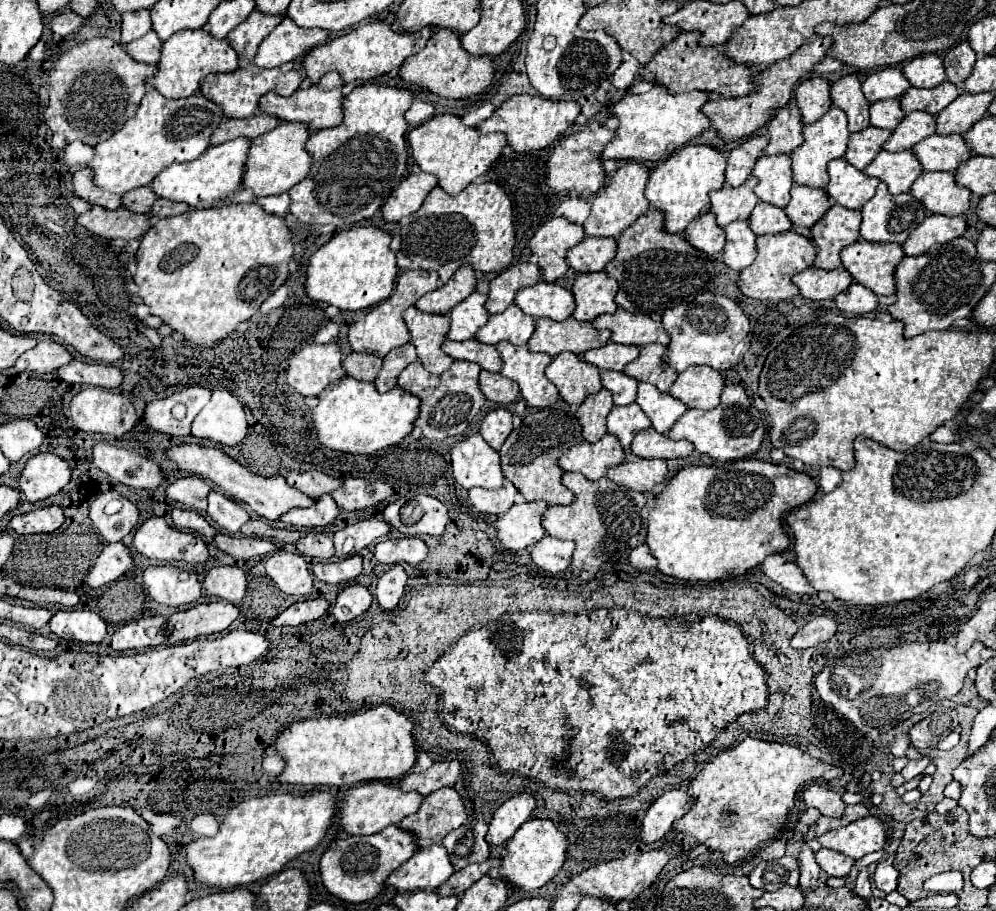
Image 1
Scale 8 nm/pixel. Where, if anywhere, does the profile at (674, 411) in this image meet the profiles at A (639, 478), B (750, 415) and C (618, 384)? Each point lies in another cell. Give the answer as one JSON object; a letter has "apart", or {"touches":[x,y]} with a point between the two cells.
{"A":"apart","B":{"touches":[676,420]},"C":{"touches":[636,391]}}

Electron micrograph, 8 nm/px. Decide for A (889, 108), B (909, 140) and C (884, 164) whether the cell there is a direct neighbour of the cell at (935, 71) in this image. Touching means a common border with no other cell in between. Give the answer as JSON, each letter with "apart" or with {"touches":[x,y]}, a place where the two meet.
{"A":"apart","B":"apart","C":"apart"}

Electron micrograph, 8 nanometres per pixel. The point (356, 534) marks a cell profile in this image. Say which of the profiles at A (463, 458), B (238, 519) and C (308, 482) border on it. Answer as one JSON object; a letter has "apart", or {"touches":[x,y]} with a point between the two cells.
{"A":"apart","B":"apart","C":"apart"}

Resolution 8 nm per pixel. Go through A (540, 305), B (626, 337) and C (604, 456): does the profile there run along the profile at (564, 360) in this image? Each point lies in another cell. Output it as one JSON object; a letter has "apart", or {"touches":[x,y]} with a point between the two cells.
{"A":"apart","B":"apart","C":"apart"}

